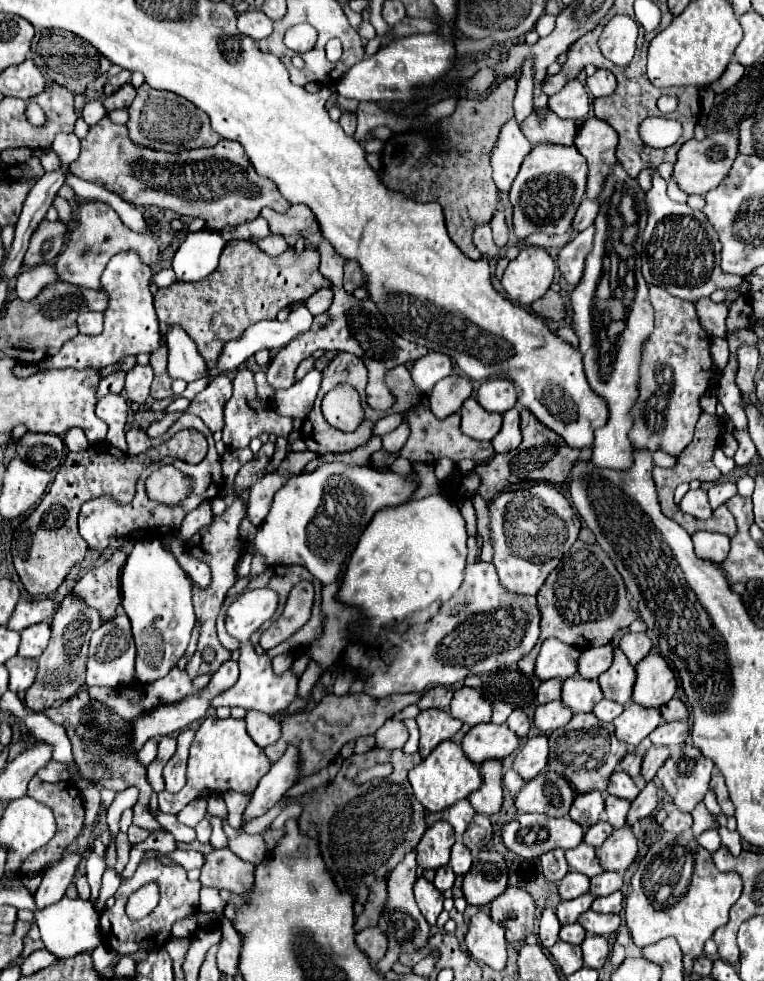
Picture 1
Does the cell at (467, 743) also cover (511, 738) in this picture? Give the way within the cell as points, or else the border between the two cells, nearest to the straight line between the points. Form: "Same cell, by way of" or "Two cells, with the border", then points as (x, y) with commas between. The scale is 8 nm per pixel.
Same cell, by way of (511, 743)

